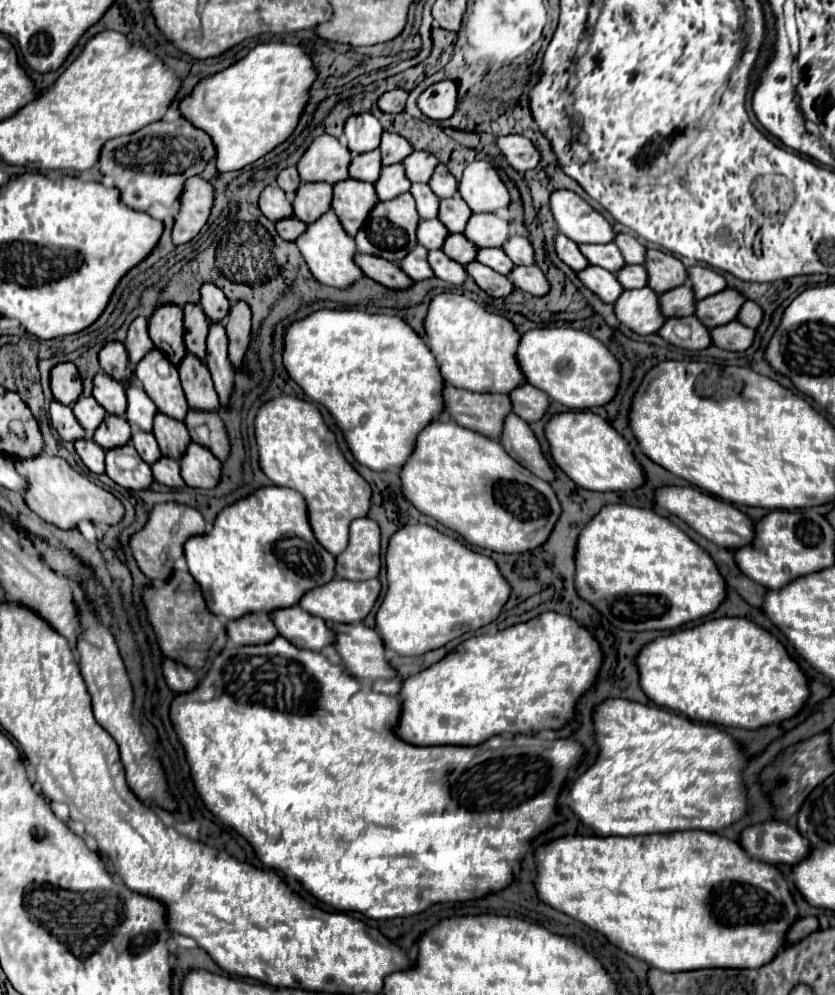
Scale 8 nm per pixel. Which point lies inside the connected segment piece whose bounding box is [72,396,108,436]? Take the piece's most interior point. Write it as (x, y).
(90, 415)

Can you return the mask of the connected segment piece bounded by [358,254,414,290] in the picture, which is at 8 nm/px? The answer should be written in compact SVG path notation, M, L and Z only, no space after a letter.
M358 254L358 266L364 270L368 278L390 290L408 290L414 284L414 280L398 264L376 256Z

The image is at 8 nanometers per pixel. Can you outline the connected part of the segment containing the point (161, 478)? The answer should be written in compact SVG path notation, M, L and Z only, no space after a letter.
M162 458L158 460L158 464L152 464L152 472L154 472L154 478L164 486L170 486L170 488L186 486L180 476L180 464L176 460Z

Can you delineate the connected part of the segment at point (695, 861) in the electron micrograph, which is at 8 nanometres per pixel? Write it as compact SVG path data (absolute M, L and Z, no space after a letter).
M686 830L686 832L670 832L670 834L654 834L654 836L566 836L558 838L546 846L540 846L534 856L534 874L536 874L536 888L540 898L550 904L552 908L574 916L574 920L602 932L612 944L622 948L624 952L644 960L652 968L664 970L664 972L686 972L686 970L702 970L702 968L762 968L764 964L772 962L774 956L786 948L786 930L792 928L792 924L798 920L798 906L794 902L794 896L788 888L788 882L784 880L782 872L766 864L762 860L752 858L742 850L742 846L734 840L728 840L714 832L704 830Z

